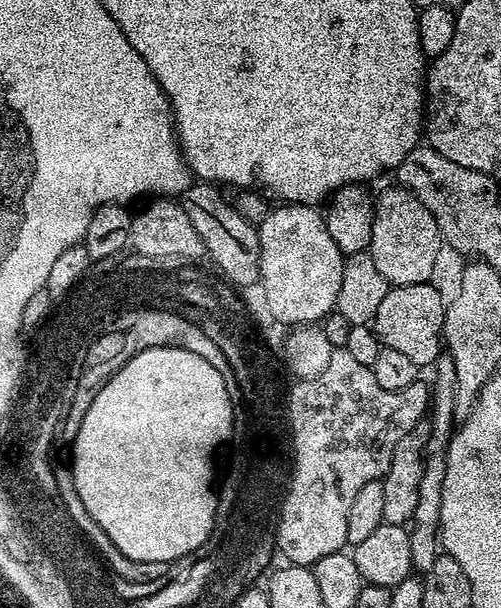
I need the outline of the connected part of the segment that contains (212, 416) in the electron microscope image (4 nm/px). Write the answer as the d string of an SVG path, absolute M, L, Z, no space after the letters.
M159 347L146 349L136 356L136 363L115 379L108 383L108 388L96 403L89 403L83 408L81 423L76 428L75 438L70 444L72 450L72 487L80 498L83 514L89 515L109 533L113 534L116 543L128 551L128 555L136 555L136 559L168 559L171 555L179 555L186 545L192 542L194 531L191 527L202 527L209 520L212 491L208 491L208 479L212 479L212 467L208 467L208 455L212 455L212 447L216 443L224 443L224 435L228 435L228 398L226 393L230 390L222 376L212 371L208 363L200 363L196 354L186 353L186 349L177 347Z

